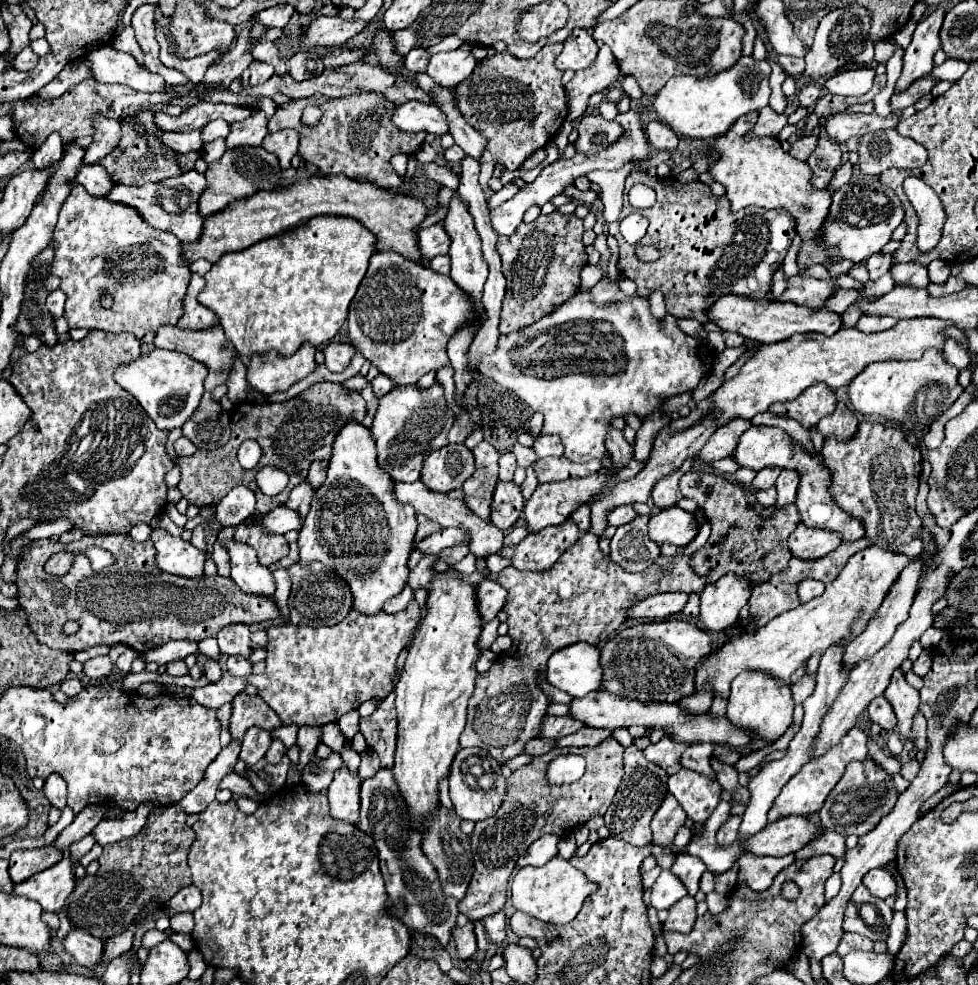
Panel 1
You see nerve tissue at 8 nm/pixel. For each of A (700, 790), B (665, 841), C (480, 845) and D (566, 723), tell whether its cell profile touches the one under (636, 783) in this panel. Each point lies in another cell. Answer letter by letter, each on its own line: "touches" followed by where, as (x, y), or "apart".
A: touches (667, 785)
B: touches (653, 817)
C: touches (620, 782)
D: apart

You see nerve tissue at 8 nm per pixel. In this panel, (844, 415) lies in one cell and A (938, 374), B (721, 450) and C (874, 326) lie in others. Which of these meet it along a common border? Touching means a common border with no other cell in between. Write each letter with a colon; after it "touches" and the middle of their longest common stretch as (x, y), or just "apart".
A: touches (855, 412)
B: apart
C: apart

